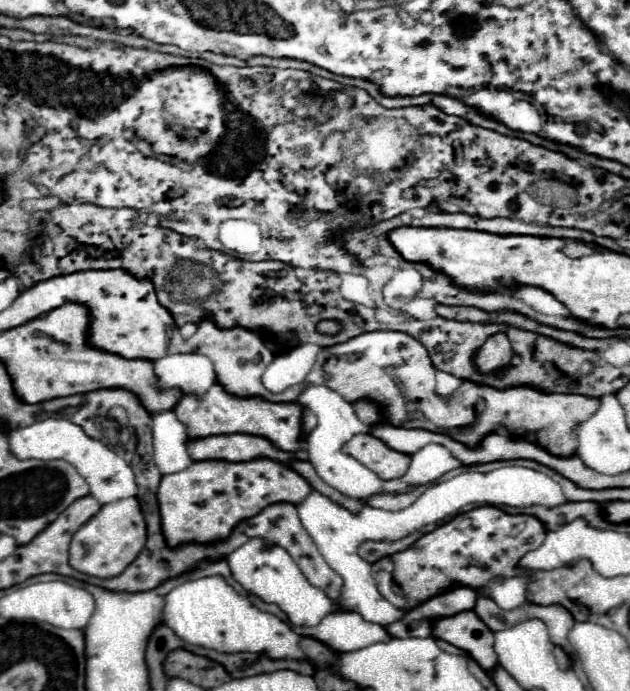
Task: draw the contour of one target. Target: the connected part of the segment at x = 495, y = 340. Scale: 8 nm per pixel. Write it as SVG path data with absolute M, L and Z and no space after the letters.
M506 333L492 335L480 353L476 353L478 369L500 369L500 365L508 365L512 359L512 347Z

